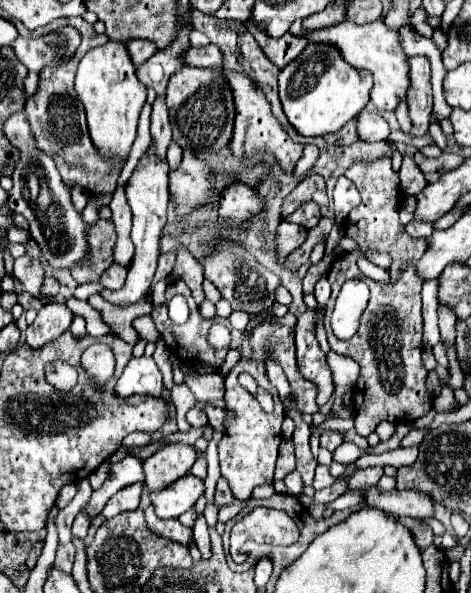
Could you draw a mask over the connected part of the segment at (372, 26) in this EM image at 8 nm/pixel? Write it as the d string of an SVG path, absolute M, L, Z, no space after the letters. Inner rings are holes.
M380 19L364 25L356 25L354 21L342 21L336 27L324 27L318 31L306 33L302 29L302 20L295 20L290 25L292 35L302 35L314 43L330 43L336 45L342 53L342 57L354 65L356 69L368 69L374 75L374 87L370 93L372 103L378 107L378 111L396 111L400 103L408 101L408 89L410 89L410 65L408 55L404 53L400 45L400 31L388 29Z

